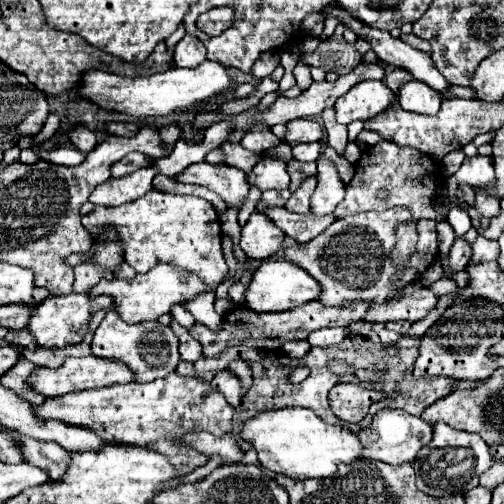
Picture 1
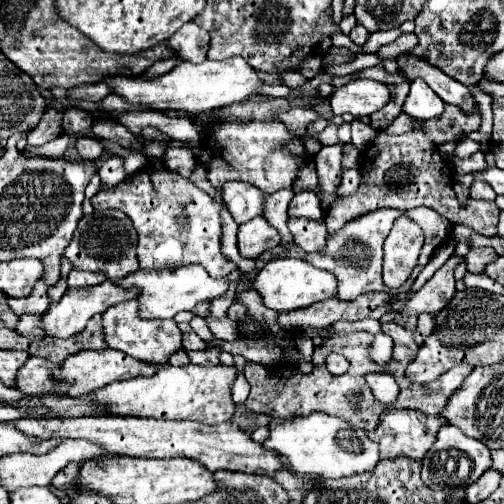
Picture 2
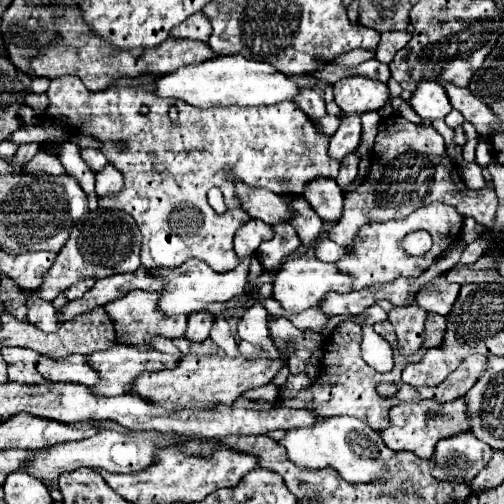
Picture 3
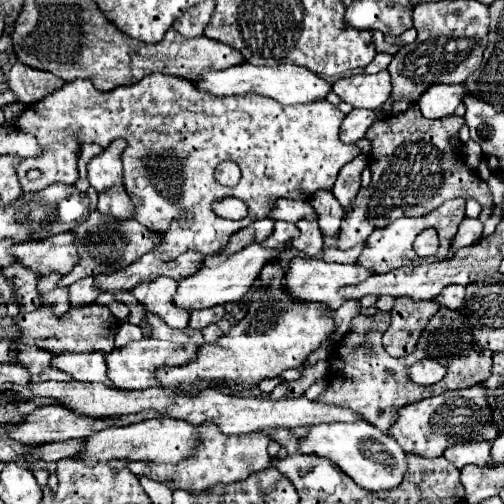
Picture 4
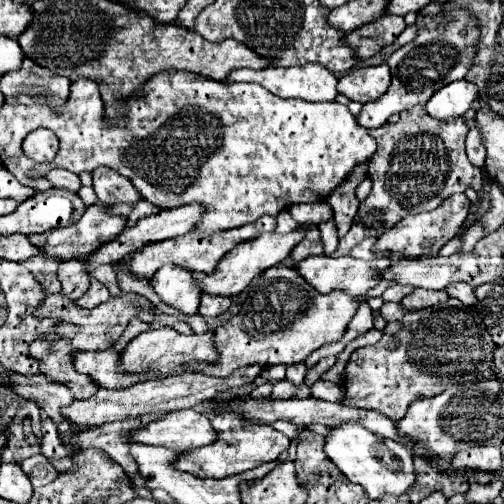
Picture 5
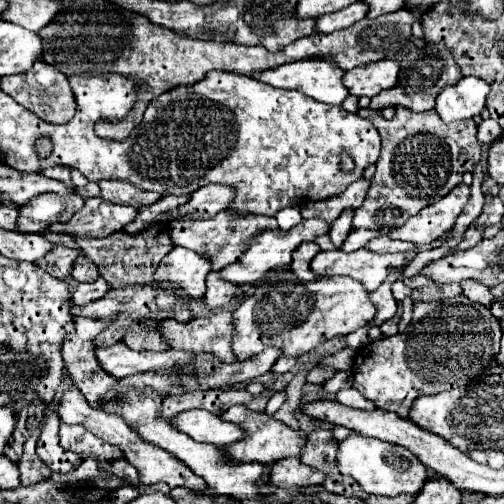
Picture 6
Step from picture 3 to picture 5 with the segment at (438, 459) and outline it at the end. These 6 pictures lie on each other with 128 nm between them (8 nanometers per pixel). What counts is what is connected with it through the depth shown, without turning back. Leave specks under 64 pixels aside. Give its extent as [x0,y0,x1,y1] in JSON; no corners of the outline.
[452,446,500,472]

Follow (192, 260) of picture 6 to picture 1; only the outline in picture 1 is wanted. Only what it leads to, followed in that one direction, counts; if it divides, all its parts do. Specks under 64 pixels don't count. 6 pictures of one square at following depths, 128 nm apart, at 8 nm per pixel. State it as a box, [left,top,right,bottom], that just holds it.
[92,310,180,382]

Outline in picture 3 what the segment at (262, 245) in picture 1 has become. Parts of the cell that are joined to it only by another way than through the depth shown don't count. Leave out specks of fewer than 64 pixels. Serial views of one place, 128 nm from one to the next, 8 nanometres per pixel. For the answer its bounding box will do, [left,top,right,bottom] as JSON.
[234,220,274,258]

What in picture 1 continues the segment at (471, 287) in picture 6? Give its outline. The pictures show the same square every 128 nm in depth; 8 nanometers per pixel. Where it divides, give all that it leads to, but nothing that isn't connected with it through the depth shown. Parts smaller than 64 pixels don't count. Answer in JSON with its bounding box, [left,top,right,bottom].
[364,238,472,322]

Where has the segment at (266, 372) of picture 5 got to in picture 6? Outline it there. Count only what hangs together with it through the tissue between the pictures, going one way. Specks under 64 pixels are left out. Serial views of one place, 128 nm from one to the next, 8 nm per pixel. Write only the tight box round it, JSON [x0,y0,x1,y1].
[272,356,298,374]

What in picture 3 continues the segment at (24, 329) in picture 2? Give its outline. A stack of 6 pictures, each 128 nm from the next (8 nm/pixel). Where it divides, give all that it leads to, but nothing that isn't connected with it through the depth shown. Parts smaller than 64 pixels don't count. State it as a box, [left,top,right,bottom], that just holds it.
[26,298,58,332]

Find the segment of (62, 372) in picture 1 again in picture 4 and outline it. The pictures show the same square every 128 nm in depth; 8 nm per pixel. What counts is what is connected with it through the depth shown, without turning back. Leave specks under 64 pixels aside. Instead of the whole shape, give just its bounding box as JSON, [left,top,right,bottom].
[106,338,198,390]

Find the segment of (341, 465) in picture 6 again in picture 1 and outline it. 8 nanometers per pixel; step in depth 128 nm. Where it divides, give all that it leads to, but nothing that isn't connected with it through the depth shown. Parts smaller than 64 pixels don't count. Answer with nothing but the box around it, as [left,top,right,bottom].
[240,408,360,480]

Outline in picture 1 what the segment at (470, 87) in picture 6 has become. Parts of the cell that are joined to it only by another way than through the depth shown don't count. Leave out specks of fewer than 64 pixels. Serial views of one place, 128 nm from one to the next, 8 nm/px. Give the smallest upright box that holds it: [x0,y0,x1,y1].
[398,80,442,114]

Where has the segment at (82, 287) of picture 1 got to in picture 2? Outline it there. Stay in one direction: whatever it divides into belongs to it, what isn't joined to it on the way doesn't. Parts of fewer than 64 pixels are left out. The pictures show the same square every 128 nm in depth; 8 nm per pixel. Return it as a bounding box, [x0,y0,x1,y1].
[68,268,106,288]

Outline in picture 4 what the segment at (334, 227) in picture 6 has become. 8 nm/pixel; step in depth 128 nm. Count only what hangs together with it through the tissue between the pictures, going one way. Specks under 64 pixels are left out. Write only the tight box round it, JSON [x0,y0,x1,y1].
[332,154,368,208]

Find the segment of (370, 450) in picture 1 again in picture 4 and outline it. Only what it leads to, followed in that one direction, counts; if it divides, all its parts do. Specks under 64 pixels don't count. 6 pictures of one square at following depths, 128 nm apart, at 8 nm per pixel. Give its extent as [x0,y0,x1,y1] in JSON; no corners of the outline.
[388,384,498,458]

